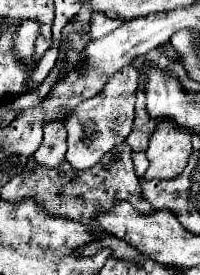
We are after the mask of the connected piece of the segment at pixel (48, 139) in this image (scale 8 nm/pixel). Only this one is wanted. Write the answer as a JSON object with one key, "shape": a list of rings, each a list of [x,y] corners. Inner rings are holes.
{"shape":[[[64,114],[58,120],[52,120],[44,126],[44,140],[40,144],[40,148],[34,152],[34,162],[38,162],[40,166],[50,166],[50,168],[58,168],[60,162],[64,162],[64,154],[66,154],[66,130],[62,126]]]}

